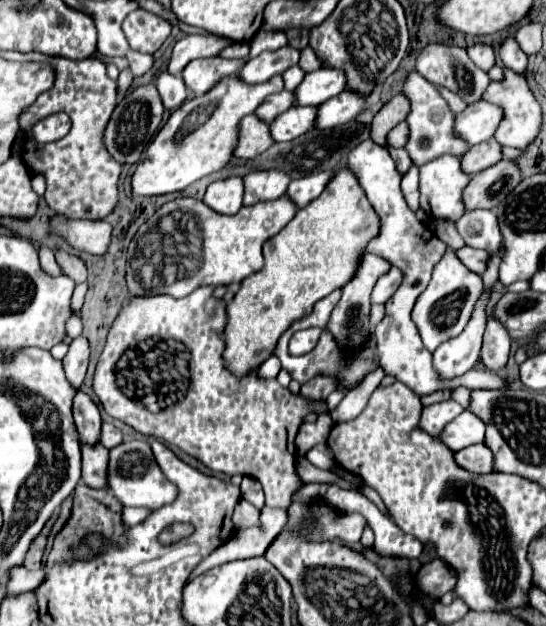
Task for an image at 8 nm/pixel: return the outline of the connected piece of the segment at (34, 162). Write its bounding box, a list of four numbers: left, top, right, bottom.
[19,56,121,220]

